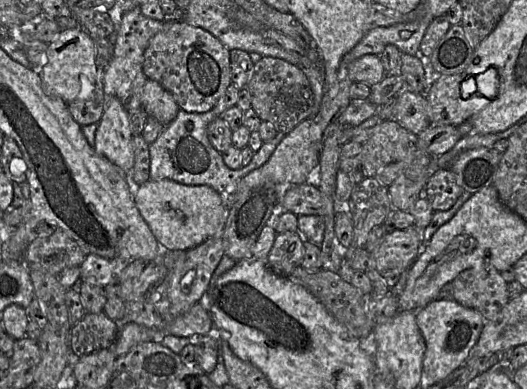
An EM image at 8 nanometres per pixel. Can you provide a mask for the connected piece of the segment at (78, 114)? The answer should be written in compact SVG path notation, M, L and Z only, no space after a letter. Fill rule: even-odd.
M98 66L97 82L93 91L87 97L77 98L67 103L71 116L80 126L98 124L104 112L105 94L101 73L102 70Z

